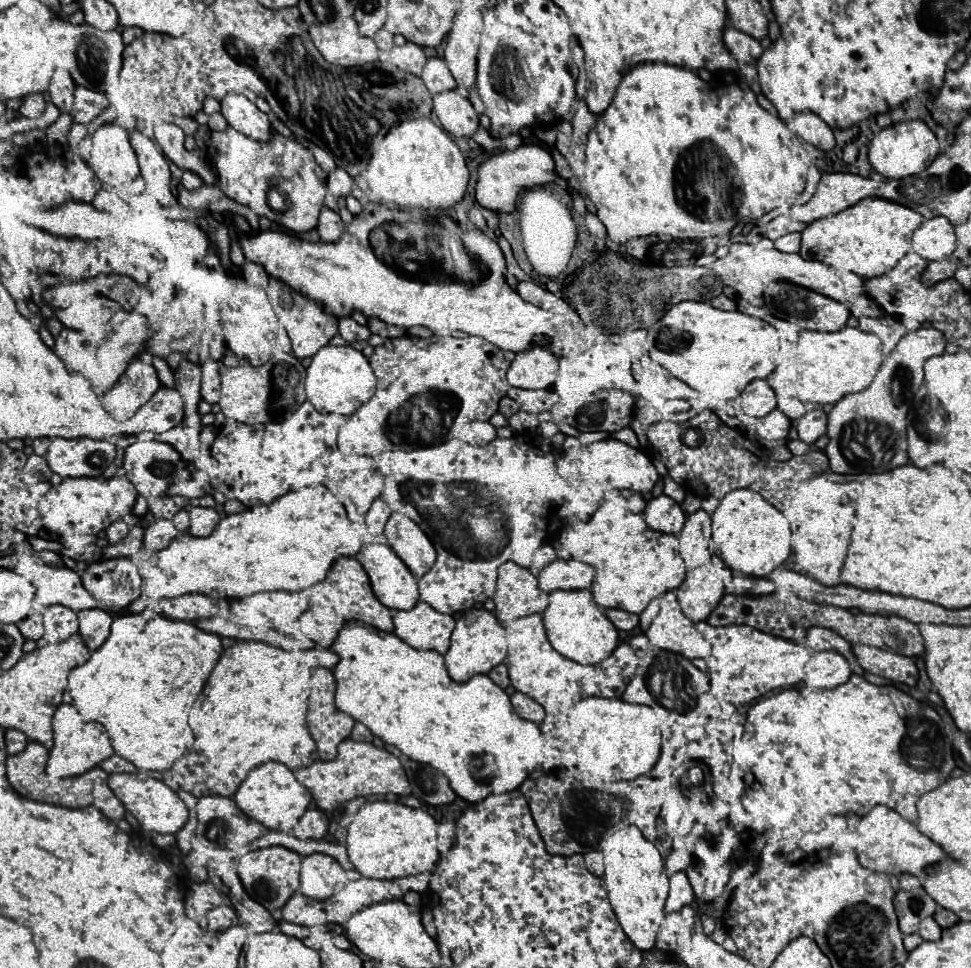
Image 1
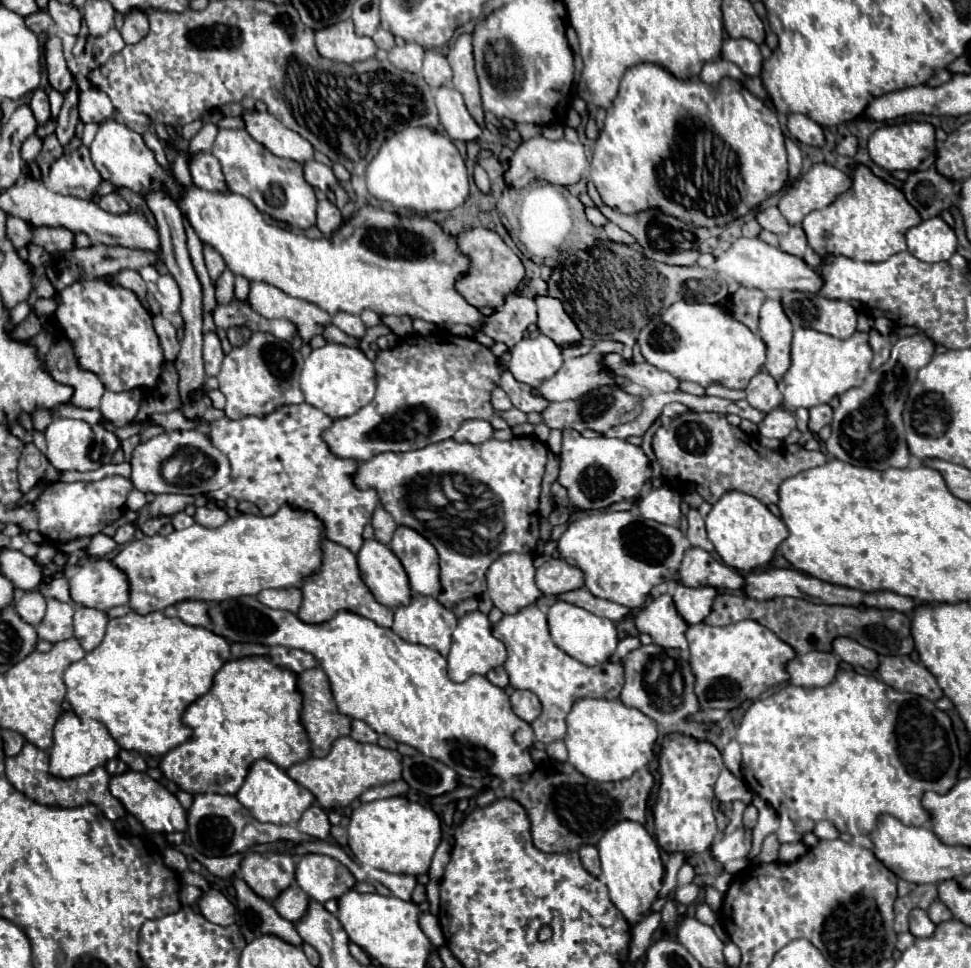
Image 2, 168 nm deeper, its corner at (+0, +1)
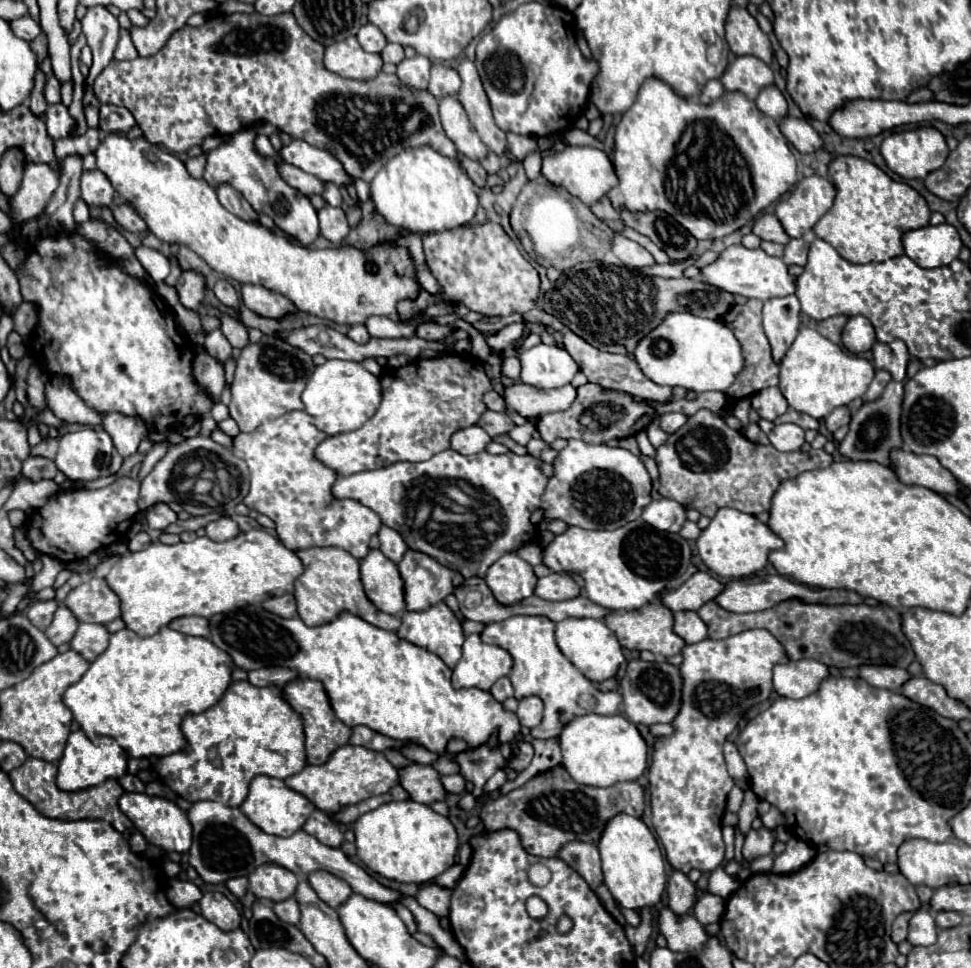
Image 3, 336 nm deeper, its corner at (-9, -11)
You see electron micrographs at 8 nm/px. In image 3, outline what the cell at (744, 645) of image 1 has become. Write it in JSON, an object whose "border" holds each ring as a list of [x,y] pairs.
{"border":[[[749,629],[727,639],[703,639],[695,645],[681,649],[683,663],[679,673],[683,679],[681,687],[681,709],[673,719],[673,735],[657,737],[653,743],[653,755],[649,765],[649,791],[653,829],[665,847],[667,861],[673,869],[689,873],[691,869],[713,871],[725,859],[725,843],[721,837],[721,819],[727,805],[727,795],[735,785],[727,773],[723,759],[723,743],[727,735],[737,727],[737,721],[757,703],[771,695],[771,665],[775,661],[787,661],[783,645],[767,629]]]}

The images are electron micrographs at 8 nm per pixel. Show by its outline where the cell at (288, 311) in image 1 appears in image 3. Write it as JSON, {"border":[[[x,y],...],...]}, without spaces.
{"border":[[[241,285],[241,297],[251,311],[263,317],[277,319],[277,317],[283,317],[285,313],[297,311],[297,307],[287,297],[283,297],[281,293],[269,291],[263,285]]]}

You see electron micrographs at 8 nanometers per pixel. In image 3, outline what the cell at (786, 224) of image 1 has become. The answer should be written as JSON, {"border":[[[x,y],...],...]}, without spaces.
{"border":[[[773,213],[759,215],[753,223],[753,233],[757,237],[761,237],[763,241],[773,241],[773,243],[781,243],[781,245],[787,245],[787,241],[789,241],[787,233],[783,233],[783,227],[779,225],[779,219]]]}

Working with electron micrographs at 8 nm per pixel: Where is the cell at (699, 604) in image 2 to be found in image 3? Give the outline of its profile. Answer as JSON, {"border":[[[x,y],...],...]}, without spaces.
{"border":[[[675,613],[673,631],[685,641],[685,645],[699,643],[707,637],[707,625],[703,625],[697,613]]]}

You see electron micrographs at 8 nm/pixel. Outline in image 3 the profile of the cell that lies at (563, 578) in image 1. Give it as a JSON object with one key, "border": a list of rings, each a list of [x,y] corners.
{"border":[[[549,573],[547,577],[537,579],[535,595],[547,601],[565,601],[581,595],[579,583],[567,573]]]}

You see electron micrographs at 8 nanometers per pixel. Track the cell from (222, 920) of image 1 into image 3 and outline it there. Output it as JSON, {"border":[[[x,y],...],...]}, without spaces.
{"border":[[[217,891],[205,893],[203,899],[199,901],[199,905],[201,905],[201,915],[207,921],[219,925],[219,929],[237,929],[239,927],[241,915],[239,915],[237,907],[223,893],[217,893]]]}

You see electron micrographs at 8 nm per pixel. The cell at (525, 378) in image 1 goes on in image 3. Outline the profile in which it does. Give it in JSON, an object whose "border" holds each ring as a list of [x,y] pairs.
{"border":[[[535,345],[523,353],[519,353],[521,361],[521,381],[527,385],[535,385],[539,389],[553,389],[571,383],[575,373],[579,371],[573,357],[559,349],[557,345]]]}

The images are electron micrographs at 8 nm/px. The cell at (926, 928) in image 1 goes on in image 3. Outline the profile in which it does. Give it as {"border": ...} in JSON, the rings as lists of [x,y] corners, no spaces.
{"border":[[[919,909],[917,913],[913,913],[913,917],[909,921],[907,941],[913,947],[915,945],[933,945],[935,937],[937,937],[937,925],[935,925],[933,913],[929,913],[927,909]]]}

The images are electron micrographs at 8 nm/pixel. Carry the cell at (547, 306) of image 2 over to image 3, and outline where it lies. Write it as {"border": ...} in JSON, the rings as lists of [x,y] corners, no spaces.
{"border":[[[563,329],[563,345],[567,349],[567,353],[577,361],[579,369],[583,371],[583,375],[591,381],[597,383],[605,389],[615,389],[615,391],[625,391],[629,395],[639,395],[643,399],[653,399],[659,403],[673,403],[668,401],[667,397],[671,395],[671,387],[665,385],[655,385],[653,381],[649,381],[637,365],[633,355],[615,355],[615,353],[605,353],[595,349],[593,345],[589,345],[587,341],[583,341],[579,335],[571,333],[571,329]]]}

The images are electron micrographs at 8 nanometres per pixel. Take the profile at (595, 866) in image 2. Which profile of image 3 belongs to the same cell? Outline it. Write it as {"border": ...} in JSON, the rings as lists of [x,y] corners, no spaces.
{"border":[[[583,841],[565,843],[559,849],[557,859],[565,861],[573,871],[577,871],[593,891],[603,881],[599,851],[597,851],[597,847],[593,843],[583,843]]]}

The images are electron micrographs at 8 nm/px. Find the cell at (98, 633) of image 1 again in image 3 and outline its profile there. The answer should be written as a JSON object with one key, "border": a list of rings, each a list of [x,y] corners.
{"border":[[[79,623],[75,637],[71,639],[71,649],[77,651],[85,661],[95,661],[103,649],[107,649],[107,629],[99,623]]]}

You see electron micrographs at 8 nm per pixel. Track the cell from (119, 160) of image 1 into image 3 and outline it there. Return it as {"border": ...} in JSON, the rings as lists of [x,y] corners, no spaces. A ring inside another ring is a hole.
{"border":[[[109,133],[99,143],[95,157],[97,169],[109,177],[115,191],[137,209],[149,231],[161,241],[187,245],[215,271],[239,283],[263,285],[277,291],[305,313],[345,325],[365,323],[371,315],[385,315],[399,321],[395,305],[419,293],[415,263],[405,247],[381,243],[367,251],[357,251],[355,247],[309,249],[295,245],[285,237],[273,235],[259,223],[247,223],[229,213],[219,203],[215,189],[203,179],[193,179],[173,153],[153,145],[151,157],[151,143],[145,137],[127,139],[125,135]],[[367,257],[379,265],[377,273],[367,273]]]}

